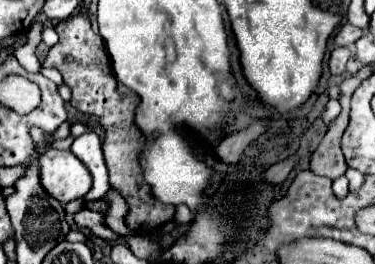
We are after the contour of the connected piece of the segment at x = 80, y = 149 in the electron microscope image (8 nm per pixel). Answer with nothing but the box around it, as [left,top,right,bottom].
[71,133,109,201]

